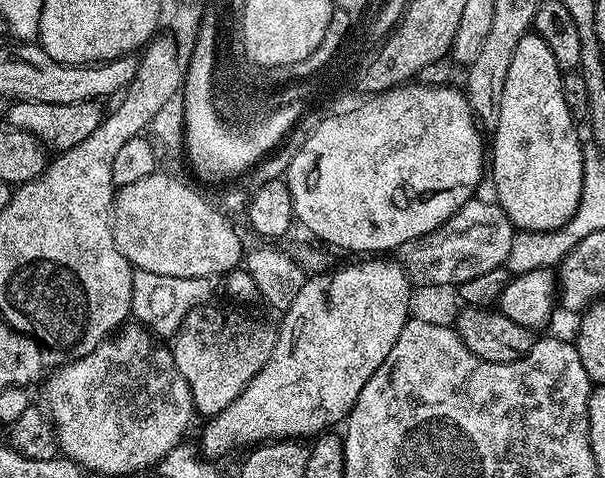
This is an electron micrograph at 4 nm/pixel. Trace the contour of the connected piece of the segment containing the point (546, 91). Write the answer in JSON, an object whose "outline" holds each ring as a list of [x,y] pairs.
{"outline":[[[530,30],[525,36],[520,38],[520,42],[516,45],[516,52],[512,57],[512,64],[508,69],[508,76],[504,81],[504,94],[500,103],[499,122],[492,130],[494,136],[494,148],[492,144],[492,159],[488,164],[488,172],[494,175],[494,192],[496,195],[496,203],[502,207],[504,214],[508,214],[508,218],[513,222],[515,229],[523,232],[551,232],[557,228],[563,228],[572,218],[572,214],[576,214],[578,203],[580,202],[580,194],[582,193],[582,178],[584,172],[584,144],[578,141],[578,132],[574,116],[568,110],[568,106],[564,102],[564,90],[562,89],[562,77],[564,73],[562,69],[556,66],[556,58],[552,55],[552,49],[549,48],[548,42],[544,42],[544,38],[540,38],[538,33]]]}

